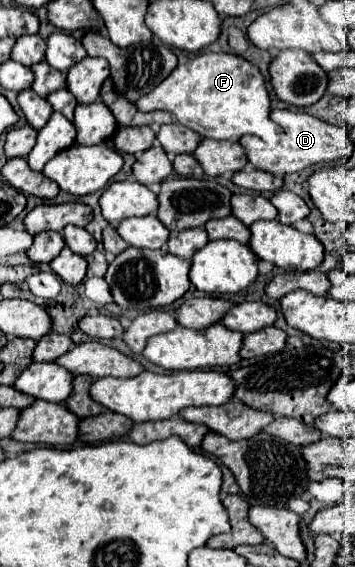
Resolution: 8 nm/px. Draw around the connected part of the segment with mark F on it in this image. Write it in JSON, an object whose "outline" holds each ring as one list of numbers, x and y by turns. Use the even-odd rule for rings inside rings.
{"outline":[[203,53,177,65,165,81,137,101,137,109,169,111,177,123,197,131,201,137,221,141,239,141,247,133,273,141,281,131,269,117,271,101,265,77,253,63,231,53]]}

